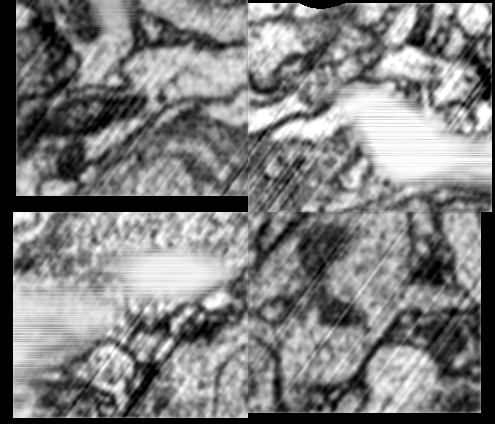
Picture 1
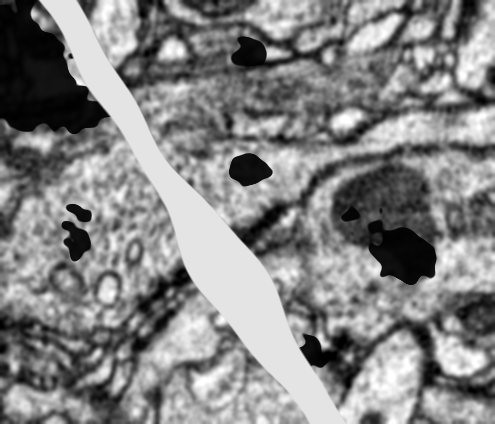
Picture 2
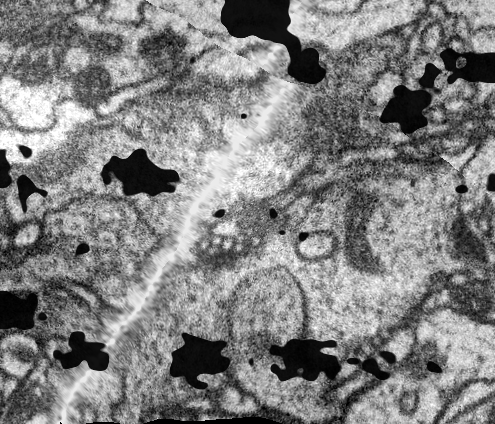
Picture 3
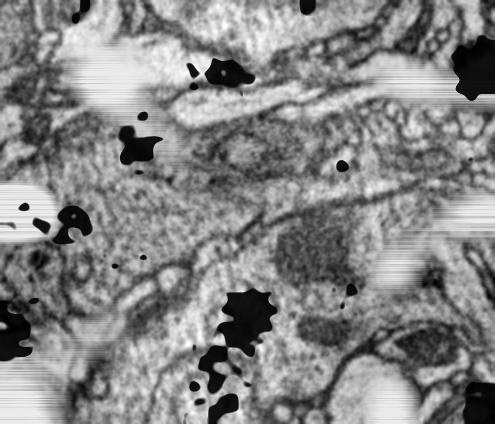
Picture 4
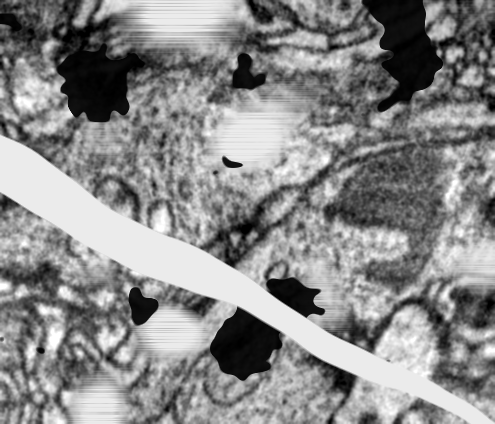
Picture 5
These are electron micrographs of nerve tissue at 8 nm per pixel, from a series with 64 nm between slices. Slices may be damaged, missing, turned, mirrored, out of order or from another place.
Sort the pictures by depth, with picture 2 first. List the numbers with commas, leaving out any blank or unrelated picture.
2, 5, 4, 1, 3

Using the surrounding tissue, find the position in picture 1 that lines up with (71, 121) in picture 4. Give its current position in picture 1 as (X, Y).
(103, 150)

